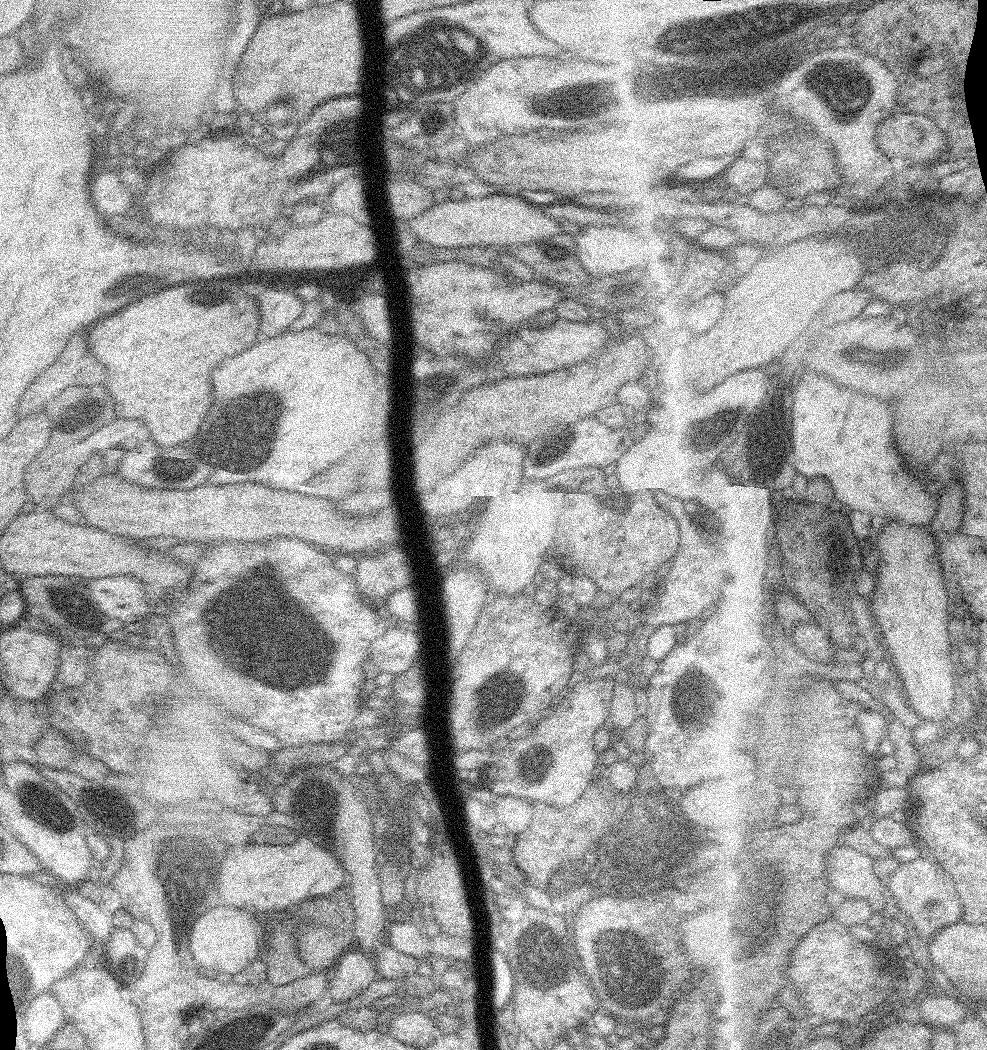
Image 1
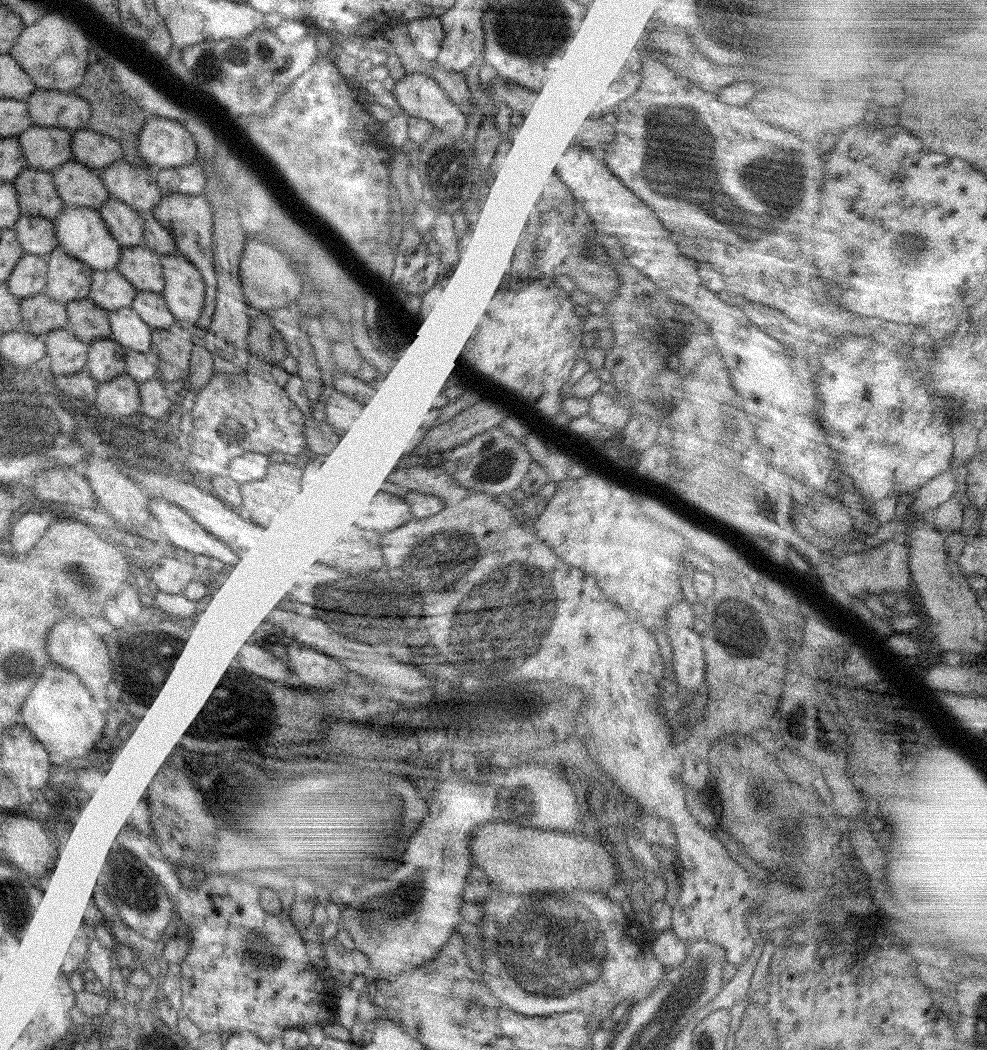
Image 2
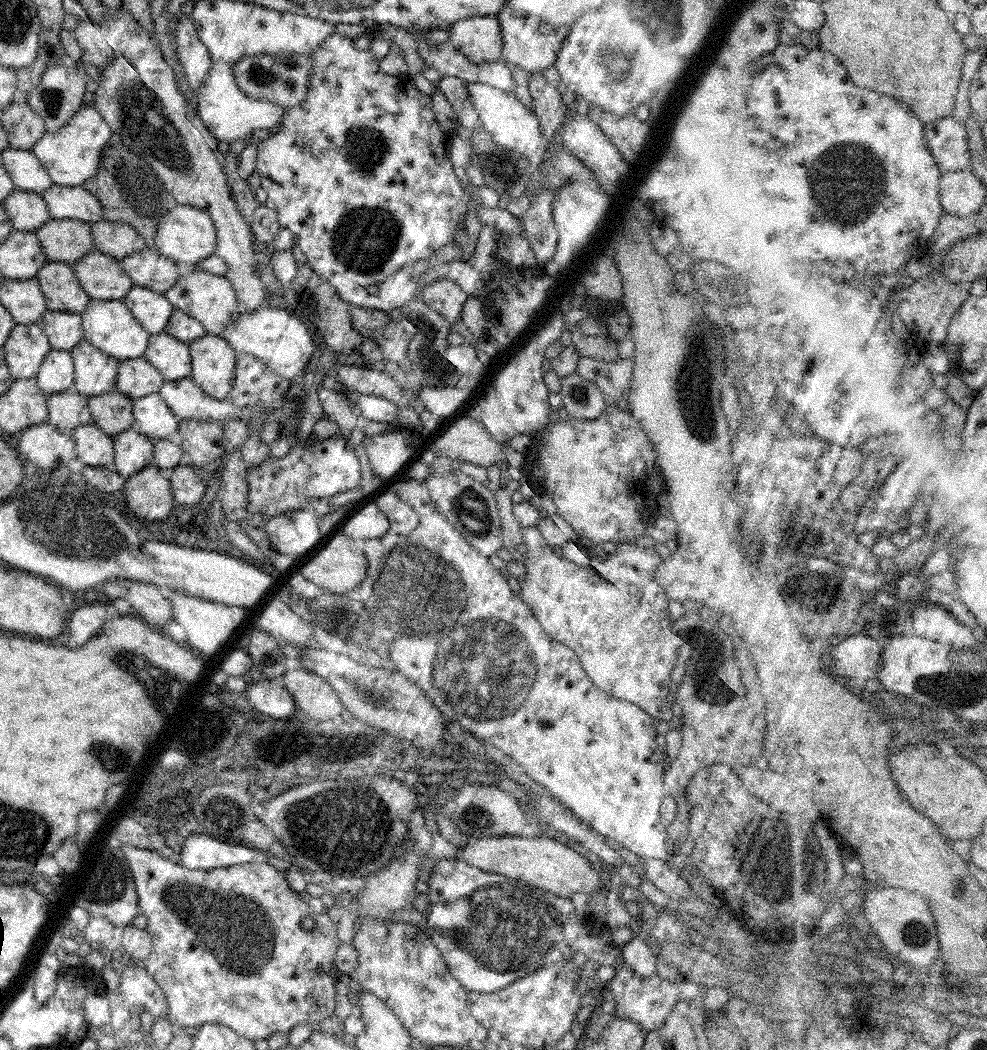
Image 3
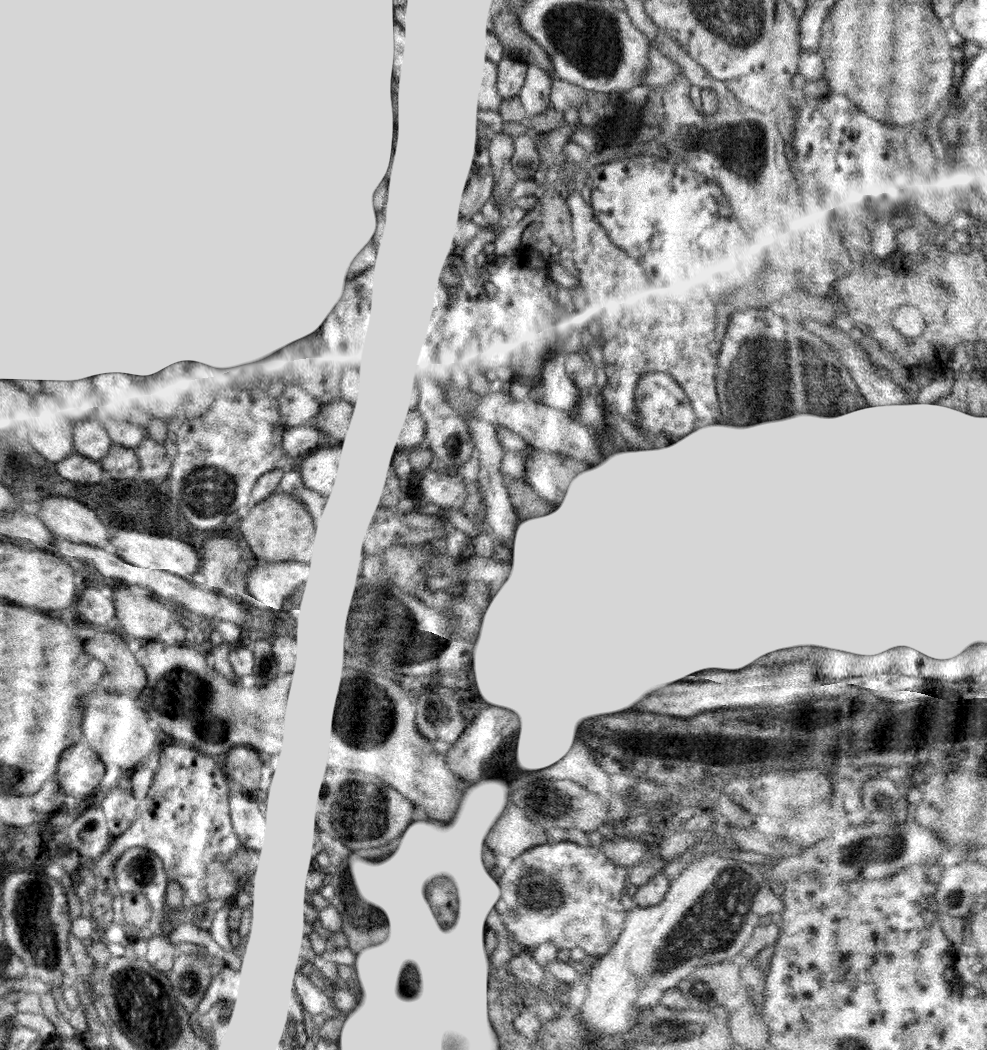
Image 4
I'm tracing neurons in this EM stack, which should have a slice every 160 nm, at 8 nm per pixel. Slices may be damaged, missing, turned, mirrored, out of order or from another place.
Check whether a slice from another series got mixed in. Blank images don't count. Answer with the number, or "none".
1

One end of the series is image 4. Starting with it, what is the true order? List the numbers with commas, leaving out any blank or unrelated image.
4, 2, 3

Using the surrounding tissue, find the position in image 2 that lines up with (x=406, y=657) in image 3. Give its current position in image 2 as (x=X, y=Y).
(x=422, y=628)

